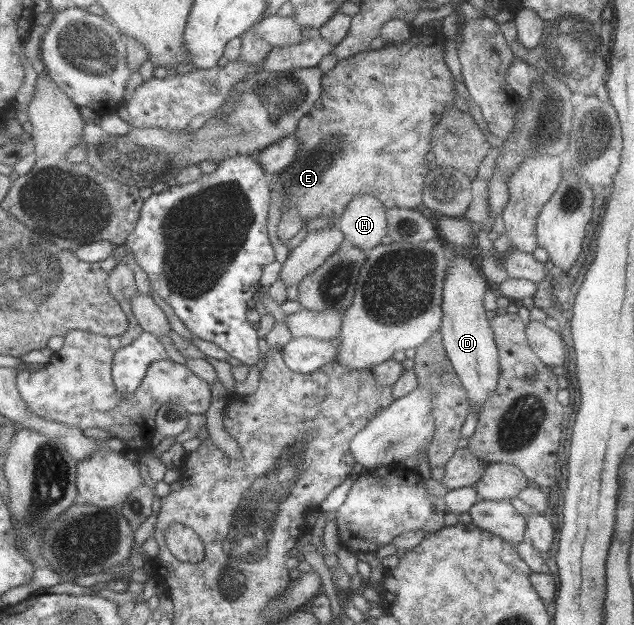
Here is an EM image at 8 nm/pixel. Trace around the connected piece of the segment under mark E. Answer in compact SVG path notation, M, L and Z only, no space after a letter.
M420 37L411 41L411 43L401 42L396 45L384 45L381 49L372 49L356 53L344 60L338 60L335 67L323 74L323 95L320 97L323 104L323 110L315 110L308 113L299 125L296 138L301 144L301 153L297 159L285 170L282 171L282 183L288 189L288 200L284 203L284 211L287 212L294 205L300 209L303 219L309 223L312 219L318 217L341 218L344 215L346 207L350 205L359 195L374 195L386 207L405 209L423 208L422 197L425 187L425 175L429 171L429 160L431 158L431 138L435 126L440 122L444 109L447 105L455 103L455 85L447 63L445 62L445 47L443 43L432 43L427 37Z

